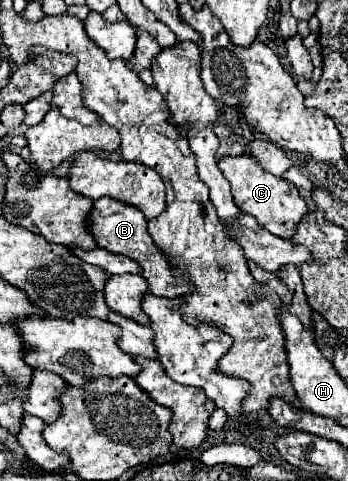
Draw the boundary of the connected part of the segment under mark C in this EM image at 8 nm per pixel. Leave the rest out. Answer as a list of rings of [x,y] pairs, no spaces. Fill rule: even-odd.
[[[245,153],[239,157],[225,157],[219,161],[219,169],[223,171],[225,179],[231,183],[231,193],[235,199],[235,205],[243,211],[253,215],[261,227],[271,231],[273,235],[281,239],[291,239],[297,231],[297,225],[307,215],[307,205],[299,197],[297,187],[291,181],[285,181],[281,177],[275,177],[273,173],[265,171],[257,157]]]

